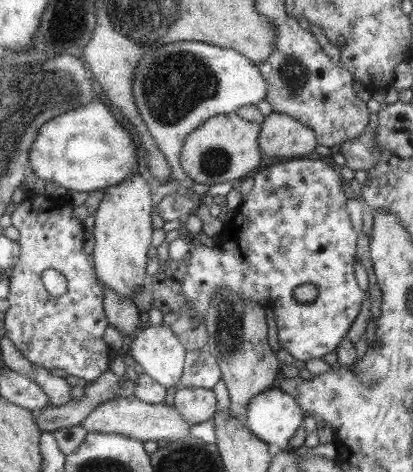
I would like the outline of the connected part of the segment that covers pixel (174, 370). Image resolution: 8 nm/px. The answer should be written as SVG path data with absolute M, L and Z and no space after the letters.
M147 323L136 334L137 337L131 343L131 356L129 361L141 365L145 374L149 375L149 377L157 381L159 385L163 385L166 389L177 385L181 381L187 354L183 343L163 323L156 327Z

